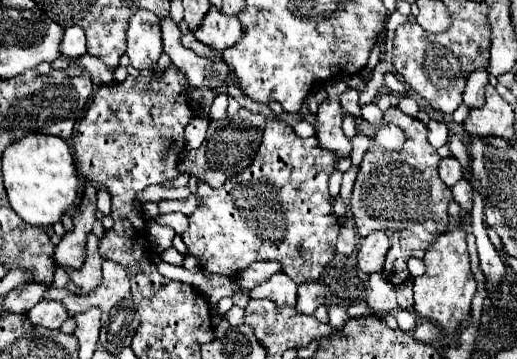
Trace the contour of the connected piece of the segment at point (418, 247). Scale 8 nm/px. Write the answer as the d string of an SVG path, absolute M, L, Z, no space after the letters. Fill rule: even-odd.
M391 107L389 111L385 111L383 121L379 125L371 125L363 119L357 119L357 129L363 131L369 139L373 139L375 133L387 123L393 123L399 129L403 129L407 141L397 151L373 145L365 153L349 201L357 233L361 237L367 237L379 229L387 233L391 247L385 257L383 275L389 283L403 285L411 281L411 275L407 271L407 259L423 257L425 251L435 243L435 239L447 231L449 225L447 207L451 203L451 191L439 179L437 167L441 157L437 149L427 143L427 133L425 133L427 127L419 119L405 115L399 107Z

